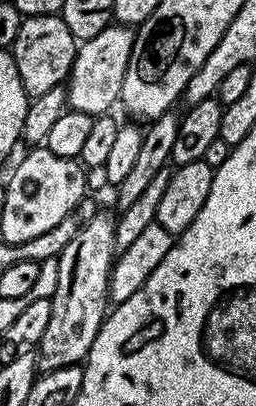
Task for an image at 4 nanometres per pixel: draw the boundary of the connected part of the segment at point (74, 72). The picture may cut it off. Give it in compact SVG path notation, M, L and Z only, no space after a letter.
M110 25L103 33L84 40L77 48L77 56L69 71L67 86L69 89L68 106L79 113L94 117L114 110L120 100L123 89L123 76L127 74L127 61L131 61L134 28L129 25Z

